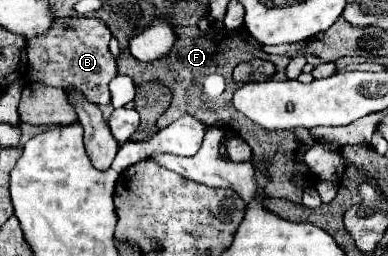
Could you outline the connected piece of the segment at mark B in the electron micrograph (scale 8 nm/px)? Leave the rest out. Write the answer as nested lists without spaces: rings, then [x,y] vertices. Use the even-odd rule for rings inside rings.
[[[78,17],[78,27],[72,27],[70,19],[56,19],[54,27],[38,39],[28,43],[28,63],[32,69],[32,81],[42,81],[60,89],[74,87],[94,105],[108,105],[108,83],[118,75],[116,59],[108,51],[110,31],[96,17]]]

